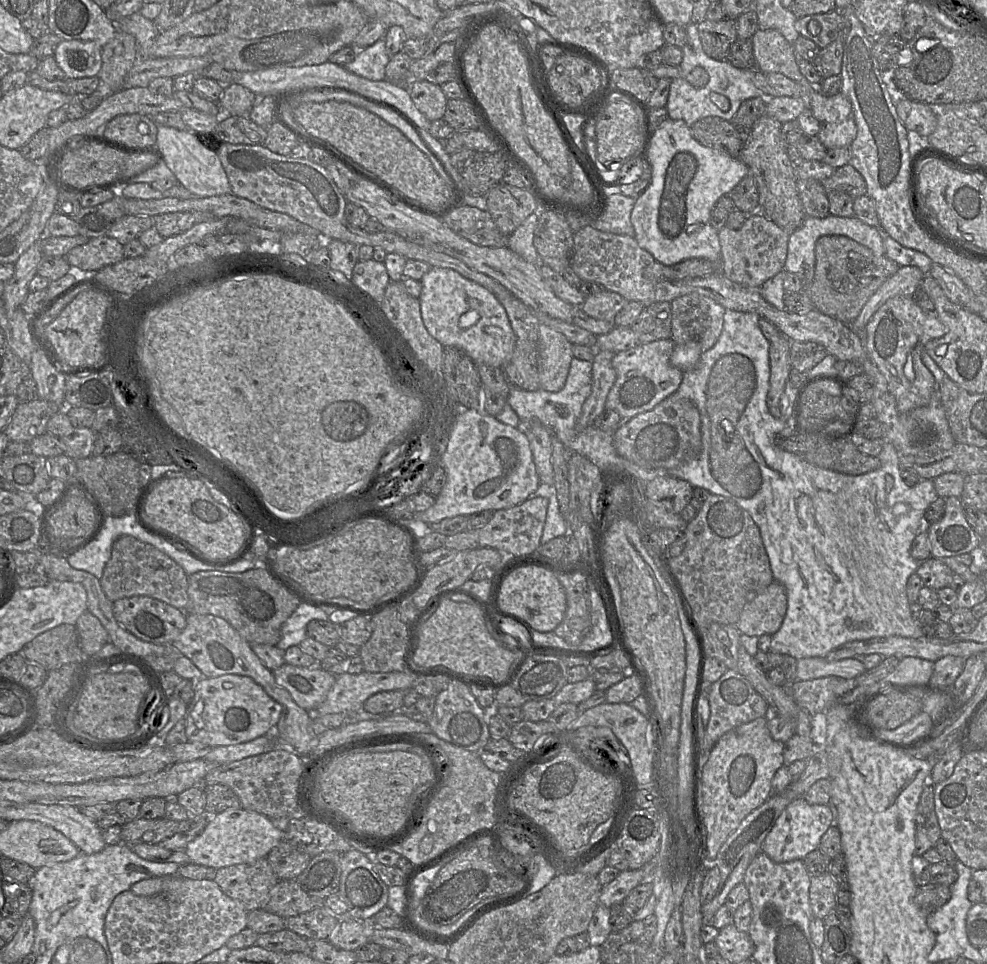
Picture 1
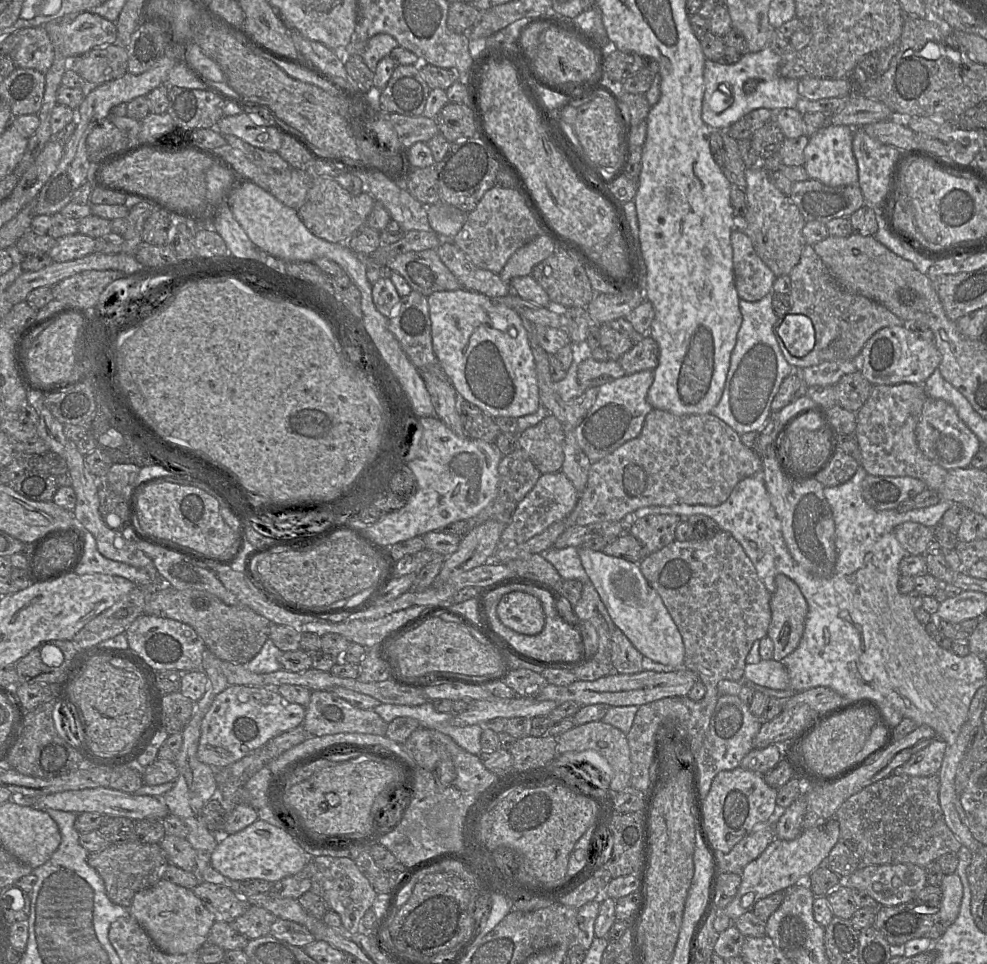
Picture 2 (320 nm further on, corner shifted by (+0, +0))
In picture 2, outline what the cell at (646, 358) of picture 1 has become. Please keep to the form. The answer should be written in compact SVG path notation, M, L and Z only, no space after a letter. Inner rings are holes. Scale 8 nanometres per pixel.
M643 370L589 388L579 397L559 403L559 422L565 432L574 432L577 443L591 462L599 461L640 435L647 414L653 410L647 401L647 393L653 380L654 372Z

